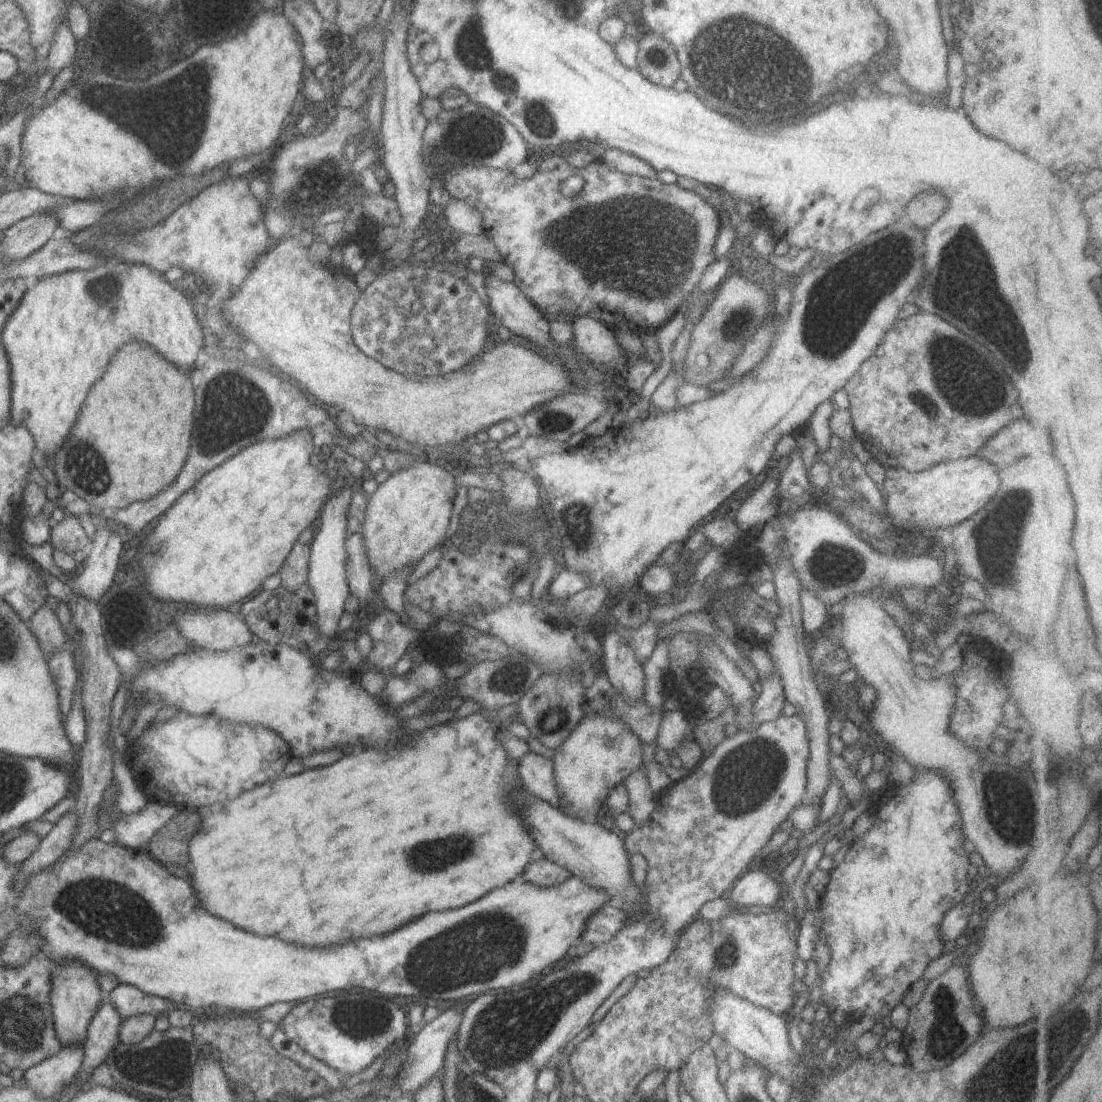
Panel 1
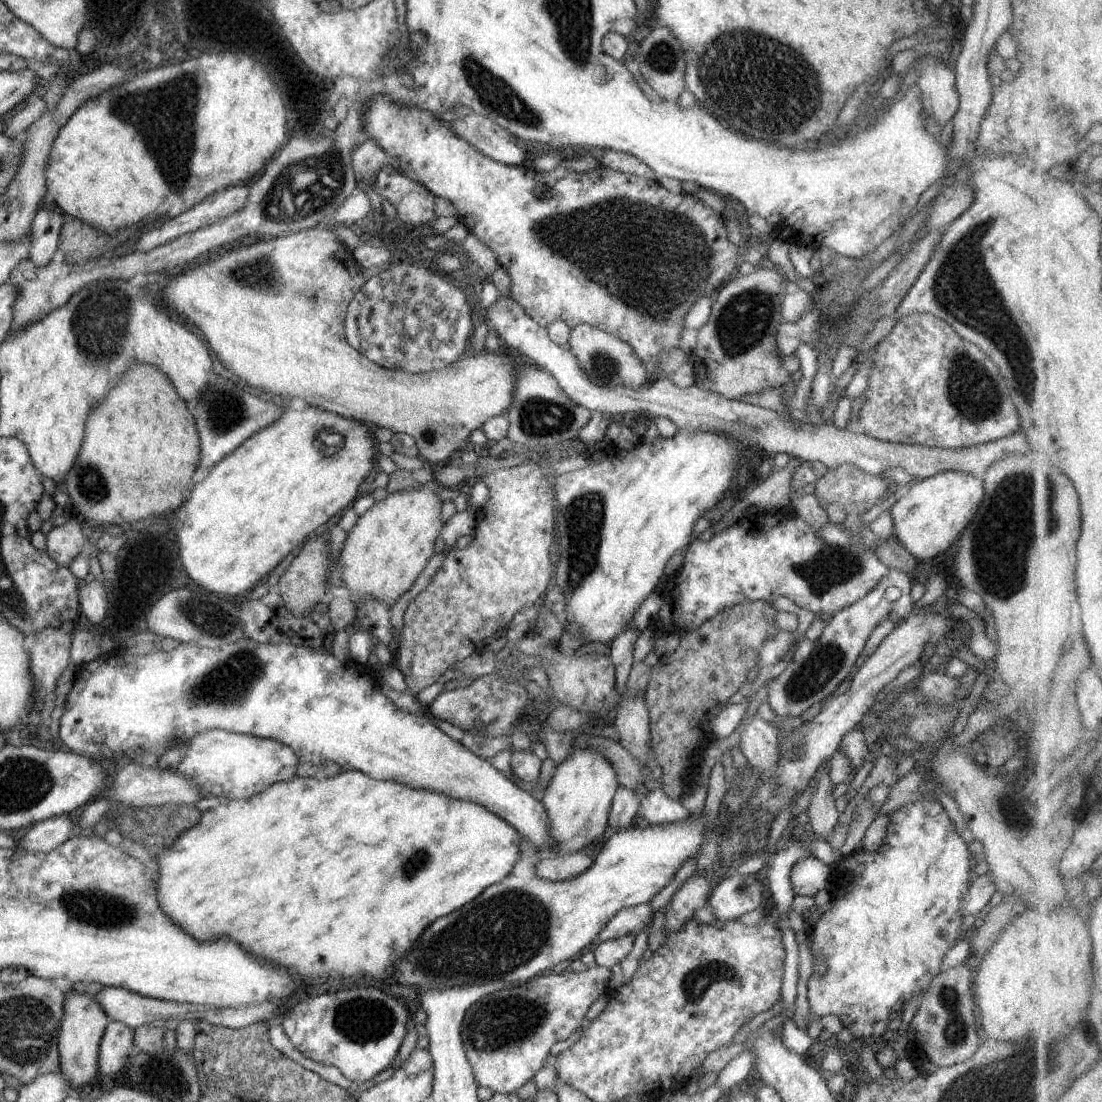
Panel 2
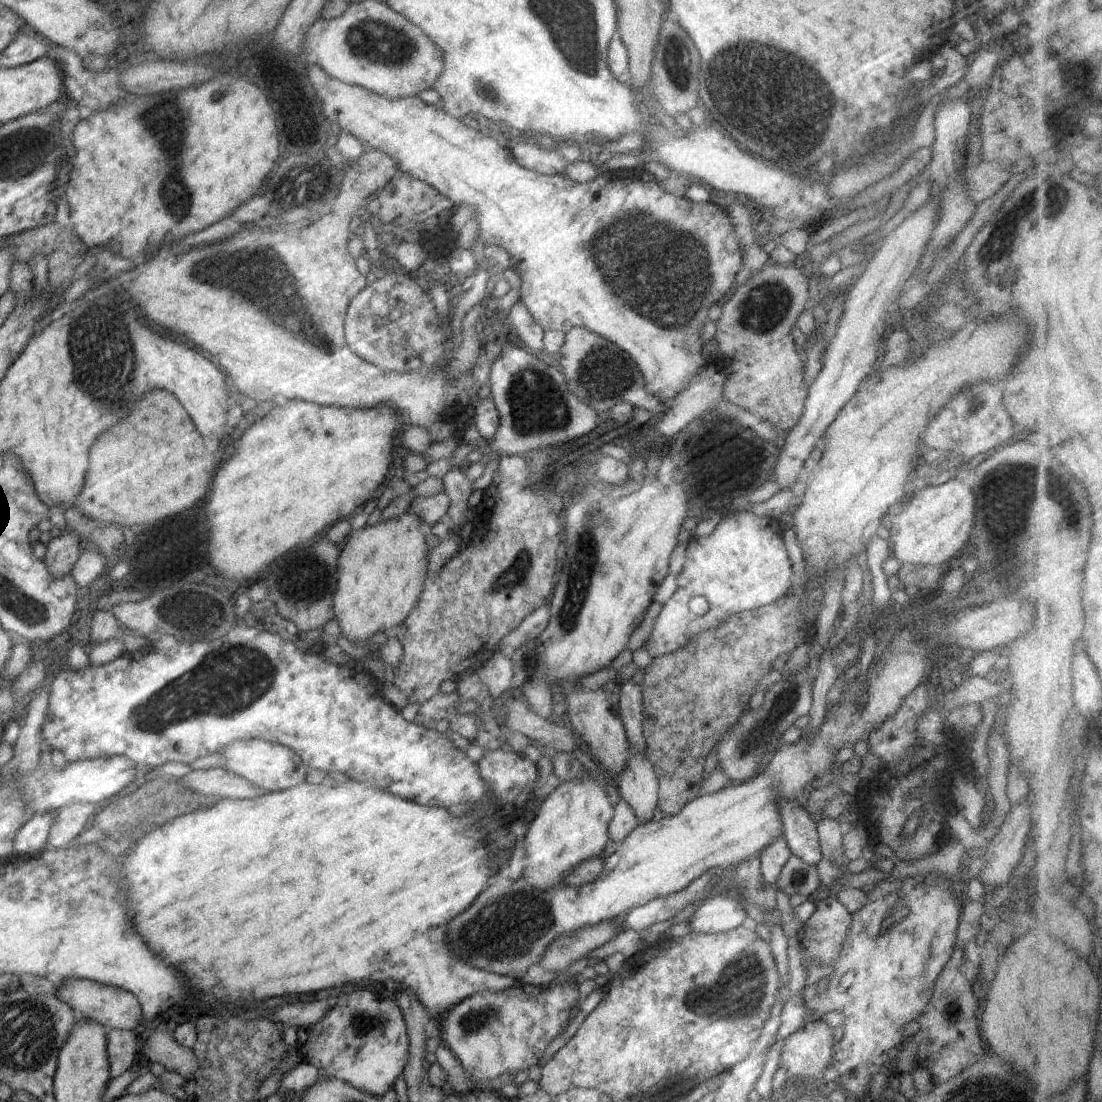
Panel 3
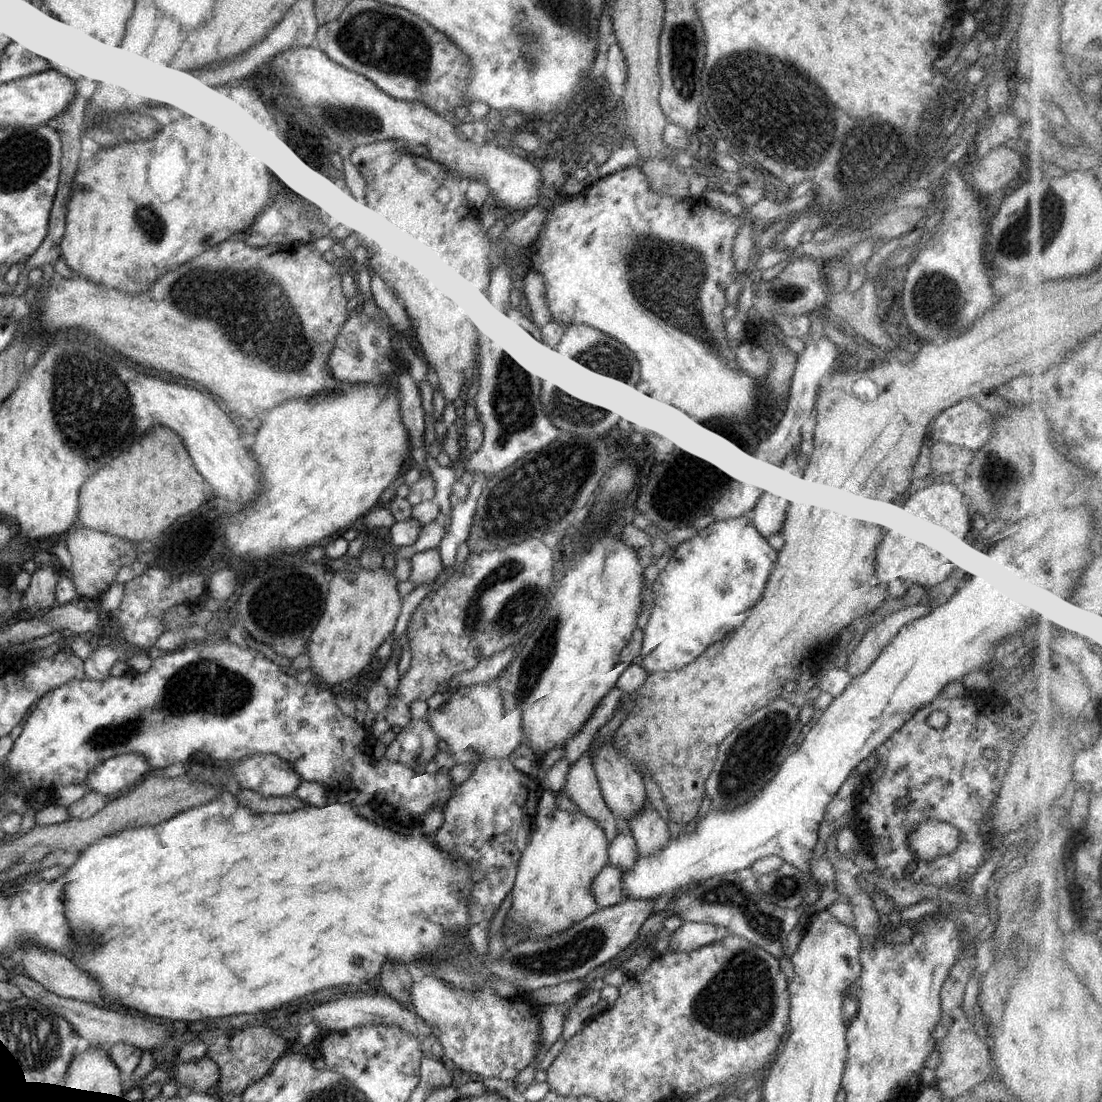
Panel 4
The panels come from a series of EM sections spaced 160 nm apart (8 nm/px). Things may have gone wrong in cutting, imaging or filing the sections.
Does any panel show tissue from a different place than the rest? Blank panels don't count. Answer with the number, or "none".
none

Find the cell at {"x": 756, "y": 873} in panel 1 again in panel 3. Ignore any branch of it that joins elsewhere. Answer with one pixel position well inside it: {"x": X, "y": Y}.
{"x": 720, "y": 913}

